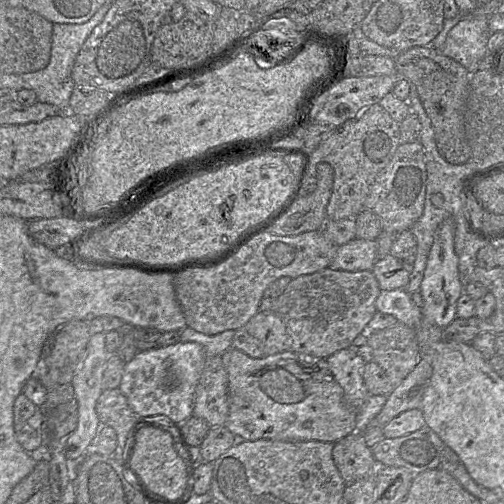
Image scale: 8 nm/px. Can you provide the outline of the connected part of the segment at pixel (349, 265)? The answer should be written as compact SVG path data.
M355 238L338 247L329 268L349 272L372 270L376 261L376 241Z

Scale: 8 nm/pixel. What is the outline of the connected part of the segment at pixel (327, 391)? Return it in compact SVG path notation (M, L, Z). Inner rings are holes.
M231 347L221 355L228 373L229 413L225 427L248 441L321 441L336 443L356 431L356 415L344 401L344 392L331 374L326 359L315 359L288 350L264 358L252 358Z

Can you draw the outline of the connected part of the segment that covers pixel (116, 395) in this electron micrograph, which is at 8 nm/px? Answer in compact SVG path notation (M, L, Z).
M119 388L104 389L97 402L97 414L101 424L113 427L117 433L118 444L114 458L121 463L129 431L140 417Z

